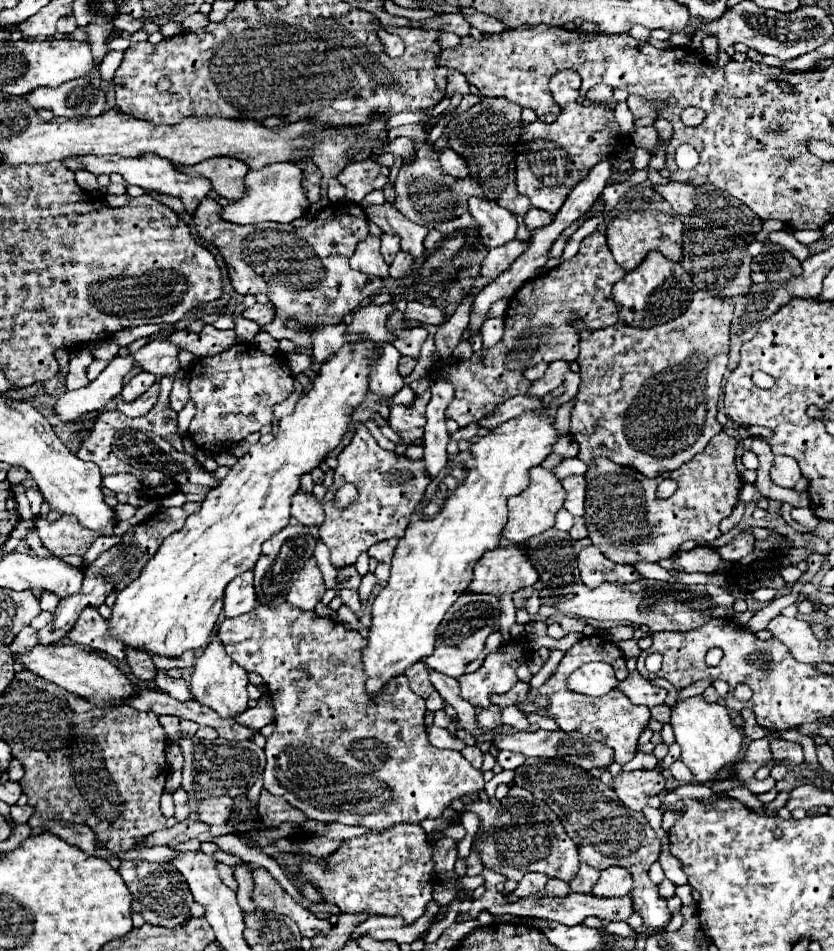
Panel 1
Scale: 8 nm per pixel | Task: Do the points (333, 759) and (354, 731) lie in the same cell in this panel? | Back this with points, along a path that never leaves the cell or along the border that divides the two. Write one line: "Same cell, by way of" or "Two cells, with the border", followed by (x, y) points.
Same cell, by way of (338, 742)

